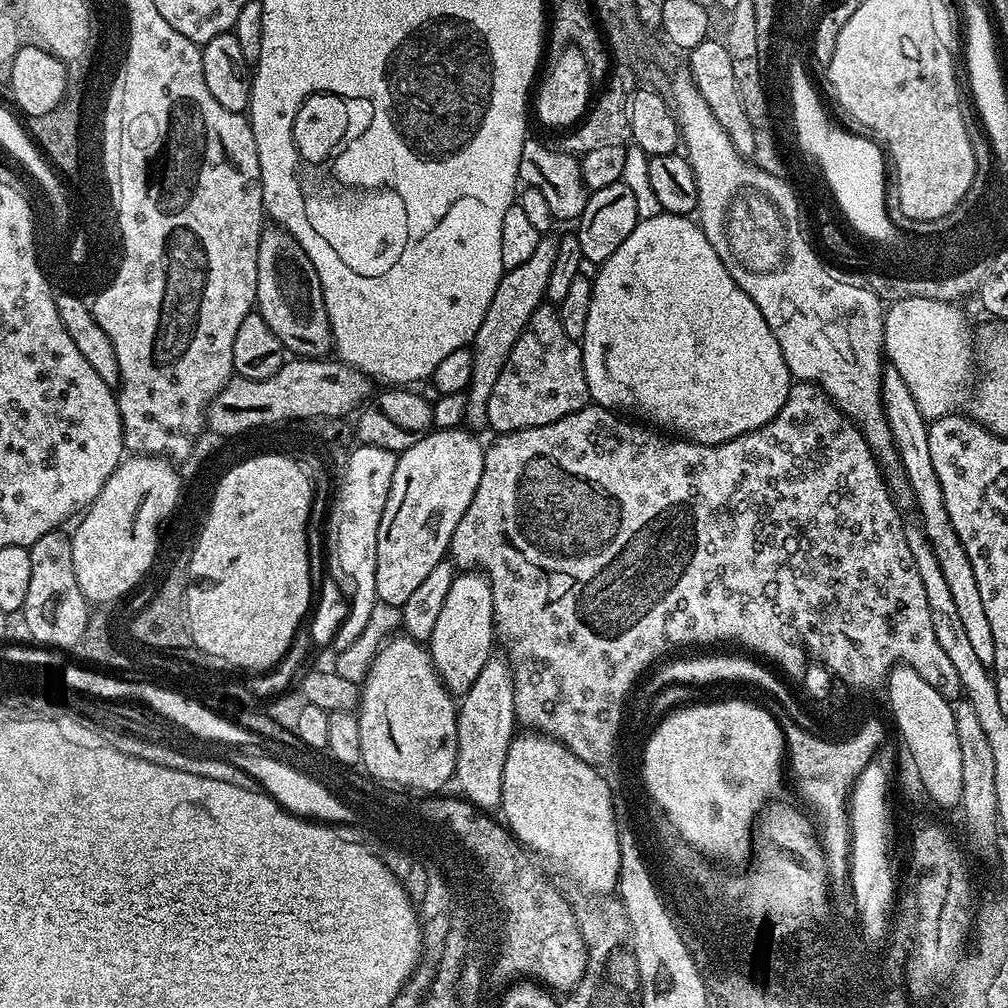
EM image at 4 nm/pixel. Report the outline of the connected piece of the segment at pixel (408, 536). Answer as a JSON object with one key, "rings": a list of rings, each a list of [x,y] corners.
{"rings":[[[464,426],[441,428],[429,432],[397,455],[390,498],[386,498],[386,510],[382,510],[382,522],[378,526],[378,574],[374,574],[374,582],[379,603],[403,608],[406,598],[414,594],[415,588],[430,575],[430,570],[449,555],[454,530],[458,522],[462,522],[462,514],[466,514],[474,490],[478,490],[478,478],[482,478],[485,445],[480,444],[476,436],[479,435]]]}

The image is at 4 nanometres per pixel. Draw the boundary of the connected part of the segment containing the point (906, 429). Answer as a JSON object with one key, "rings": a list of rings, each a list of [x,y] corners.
{"rings":[[[891,366],[885,367],[884,376],[880,380],[880,393],[884,403],[884,417],[890,426],[892,441],[896,446],[896,453],[900,459],[899,467],[906,479],[907,489],[914,497],[914,506],[920,510],[919,521],[922,523],[924,534],[930,546],[932,553],[938,558],[938,566],[942,566],[942,575],[946,577],[946,583],[950,586],[950,595],[954,597],[954,603],[958,610],[958,618],[962,618],[962,626],[966,626],[966,634],[970,641],[970,647],[974,654],[982,658],[985,662],[991,662],[994,658],[994,634],[990,630],[990,618],[986,618],[986,609],[982,606],[982,598],[978,595],[978,582],[974,579],[974,570],[970,566],[970,558],[958,538],[954,534],[954,526],[950,522],[950,514],[946,514],[946,498],[942,498],[942,486],[938,482],[938,474],[934,474],[934,465],[930,458],[930,438],[928,437],[929,421],[924,419],[922,410],[918,410],[918,402],[914,402],[914,394],[910,394],[910,386],[906,386],[906,380],[898,370]]]}

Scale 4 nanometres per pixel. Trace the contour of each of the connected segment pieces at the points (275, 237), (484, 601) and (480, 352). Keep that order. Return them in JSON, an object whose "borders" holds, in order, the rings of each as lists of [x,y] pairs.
{"borders":[[[[265,226],[258,242],[258,286],[255,311],[278,334],[282,346],[296,358],[324,358],[333,351],[332,327],[326,314],[318,274],[300,244],[286,229]]],[[[475,570],[461,571],[446,594],[446,602],[438,613],[438,622],[434,625],[434,634],[426,641],[428,653],[432,656],[432,665],[440,680],[453,694],[463,694],[474,686],[482,666],[493,659],[494,645],[494,598],[490,582],[484,573]]],[[[541,235],[534,254],[530,254],[530,259],[522,262],[522,266],[514,266],[505,271],[503,278],[498,282],[498,290],[494,290],[494,298],[490,298],[490,306],[486,306],[486,318],[482,318],[482,326],[478,326],[470,345],[472,373],[468,379],[462,417],[463,423],[469,429],[488,428],[488,403],[494,390],[494,382],[498,382],[498,374],[502,374],[502,366],[506,366],[506,358],[510,350],[514,350],[514,342],[518,342],[518,338],[528,327],[534,310],[545,303],[557,243],[555,235]]]]}

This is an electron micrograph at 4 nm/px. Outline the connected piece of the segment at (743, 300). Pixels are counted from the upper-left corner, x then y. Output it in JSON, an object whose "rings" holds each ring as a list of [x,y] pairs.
{"rings":[[[662,211],[656,217],[639,220],[634,230],[630,230],[626,242],[622,242],[622,246],[618,246],[618,250],[614,250],[614,254],[610,254],[610,258],[603,260],[597,268],[600,269],[592,280],[590,314],[586,317],[586,334],[582,341],[582,351],[588,394],[599,407],[610,408],[620,414],[631,414],[657,429],[667,430],[677,437],[692,440],[695,444],[721,444],[727,440],[733,440],[742,434],[766,426],[766,422],[773,420],[778,410],[782,410],[788,391],[792,389],[794,377],[788,371],[786,358],[782,358],[778,338],[774,338],[770,326],[766,326],[766,318],[762,318],[762,310],[754,306],[750,294],[743,292],[738,282],[730,278],[730,270],[722,266],[722,258],[714,254],[714,246],[710,246],[706,234],[695,219],[687,216],[672,216]]]}

